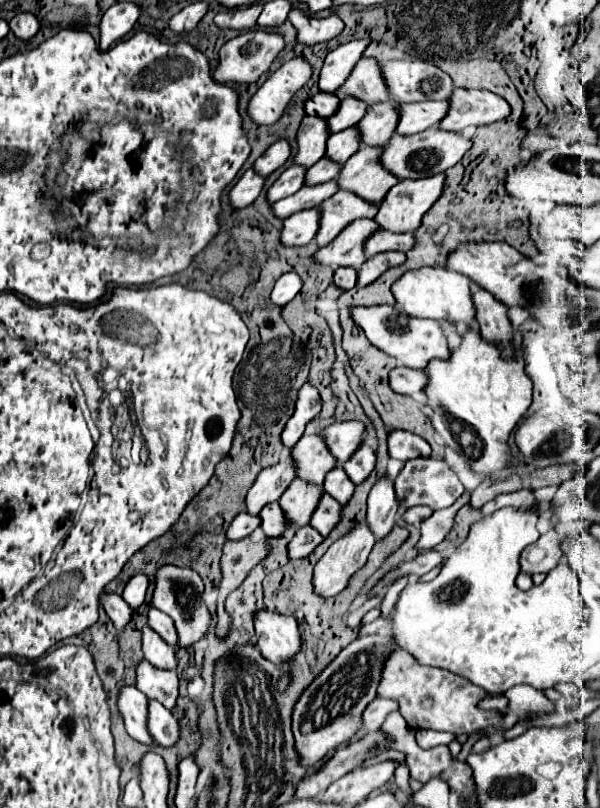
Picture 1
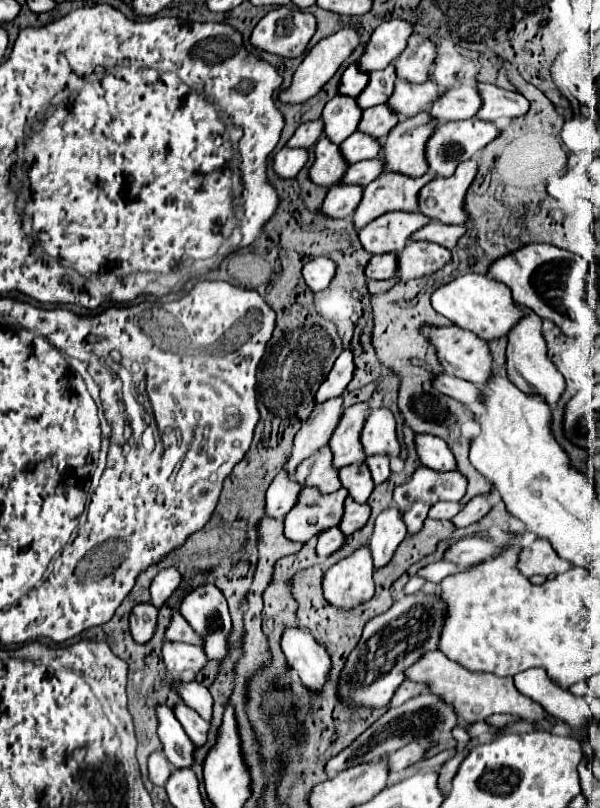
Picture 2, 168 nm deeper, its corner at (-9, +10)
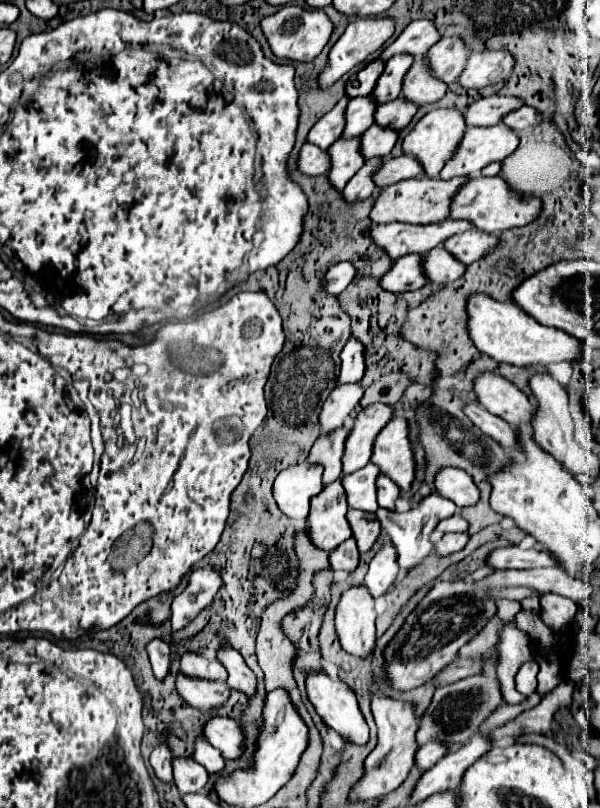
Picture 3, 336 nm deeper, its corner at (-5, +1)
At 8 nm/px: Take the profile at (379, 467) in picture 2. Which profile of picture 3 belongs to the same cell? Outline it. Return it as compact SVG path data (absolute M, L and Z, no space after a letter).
M378 475L376 487L378 487L378 505L380 505L380 507L386 507L386 509L394 509L394 501L396 501L398 495L400 495L398 485L396 485L390 477Z

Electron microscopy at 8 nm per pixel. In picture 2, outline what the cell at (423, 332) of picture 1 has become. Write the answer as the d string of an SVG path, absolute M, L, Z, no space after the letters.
M448 326L448 328L426 328L424 334L434 342L438 350L438 360L444 366L446 374L454 374L456 378L464 378L476 386L484 386L494 376L494 358L490 354L490 348L484 340L474 336L470 330L464 330L460 326Z

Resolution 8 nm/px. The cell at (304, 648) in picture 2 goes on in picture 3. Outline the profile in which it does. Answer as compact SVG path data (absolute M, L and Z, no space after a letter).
M324 671L314 673L314 675L306 675L306 695L308 695L310 703L314 705L316 713L324 719L324 723L328 727L332 727L340 737L350 739L350 741L354 741L358 745L368 741L368 725L366 725L366 721L364 721L364 717L362 717L362 713L358 709L354 691L344 681L332 679Z

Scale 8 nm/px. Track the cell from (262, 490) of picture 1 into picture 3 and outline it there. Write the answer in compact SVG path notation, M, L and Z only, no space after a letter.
M350 383L350 385L336 387L330 393L330 397L326 399L326 403L322 405L320 433L328 435L330 431L336 431L336 429L344 427L350 411L356 407L362 393L364 393L364 389L360 387L360 383Z

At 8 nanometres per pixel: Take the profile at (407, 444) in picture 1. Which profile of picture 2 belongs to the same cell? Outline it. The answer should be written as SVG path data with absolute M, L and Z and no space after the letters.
M418 434L416 436L416 448L418 448L418 456L420 456L424 466L438 470L438 472L456 470L454 454L450 452L450 448L446 446L444 440L440 440L436 436Z

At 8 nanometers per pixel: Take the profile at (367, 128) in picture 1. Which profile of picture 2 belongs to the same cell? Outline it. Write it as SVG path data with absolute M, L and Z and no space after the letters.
M396 82L394 94L388 100L388 106L404 116L414 116L420 110L426 110L434 98L440 96L438 84L424 82L424 84L412 84L412 82Z

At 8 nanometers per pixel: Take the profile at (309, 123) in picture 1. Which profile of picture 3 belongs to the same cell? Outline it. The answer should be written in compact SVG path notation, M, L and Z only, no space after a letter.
M358 97L350 99L346 105L346 125L342 131L342 139L354 139L360 137L362 131L366 131L374 123L374 103L370 97Z

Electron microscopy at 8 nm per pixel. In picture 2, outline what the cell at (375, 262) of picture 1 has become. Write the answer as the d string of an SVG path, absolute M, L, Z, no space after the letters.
M410 242L402 252L398 252L398 278L422 278L438 272L452 258L448 248L432 242Z

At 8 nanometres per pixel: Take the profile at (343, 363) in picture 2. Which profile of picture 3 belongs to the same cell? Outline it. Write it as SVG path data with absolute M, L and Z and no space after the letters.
M350 339L342 349L342 371L336 385L344 383L358 383L364 375L364 359L362 359L362 343L356 339Z

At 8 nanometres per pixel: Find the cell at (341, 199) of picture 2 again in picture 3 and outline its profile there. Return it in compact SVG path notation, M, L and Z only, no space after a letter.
M370 159L362 171L358 171L358 175L354 175L344 191L342 191L342 197L346 203L356 203L356 201L364 201L364 199L370 199L372 197L372 191L374 191L374 183L370 179L370 175L374 173L374 167L378 167L378 163L382 163L382 159Z

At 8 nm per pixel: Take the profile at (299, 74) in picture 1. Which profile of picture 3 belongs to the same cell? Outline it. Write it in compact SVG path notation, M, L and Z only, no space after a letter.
M364 17L364 19L352 21L352 23L346 27L346 31L342 33L342 37L340 37L340 39L334 43L334 47L330 49L324 69L316 75L316 85L318 85L318 89L326 89L326 87L330 87L332 83L336 83L336 81L338 81L342 75L346 75L352 67L356 67L356 65L362 63L368 55L372 55L374 51L378 51L392 33L394 33L394 21L388 19L388 17Z

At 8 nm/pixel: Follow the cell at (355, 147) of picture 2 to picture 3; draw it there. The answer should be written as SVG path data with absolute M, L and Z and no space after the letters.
M372 125L362 137L360 137L360 153L364 157L364 161L372 159L372 157L388 157L394 143L396 143L398 133Z

